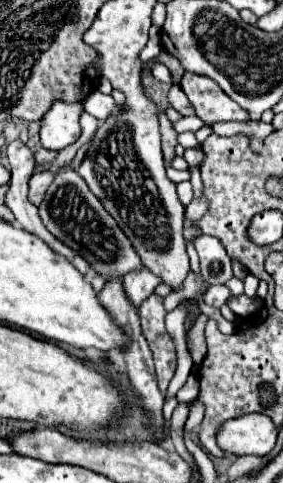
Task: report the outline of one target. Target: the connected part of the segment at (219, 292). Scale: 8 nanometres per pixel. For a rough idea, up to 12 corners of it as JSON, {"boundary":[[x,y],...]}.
{"boundary":[[210,286],[204,294],[208,306],[220,308],[230,298],[228,286]]}

